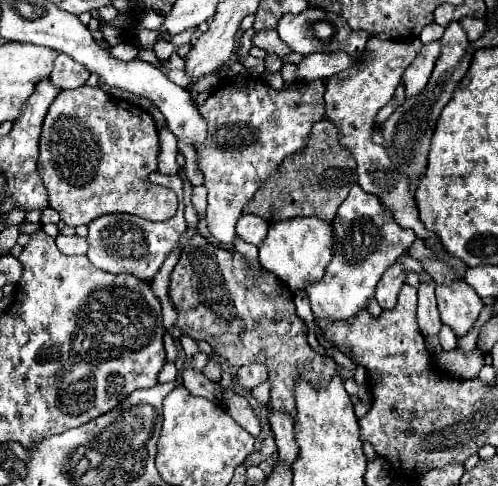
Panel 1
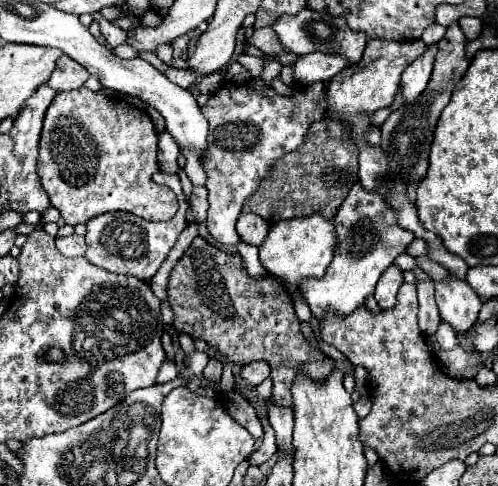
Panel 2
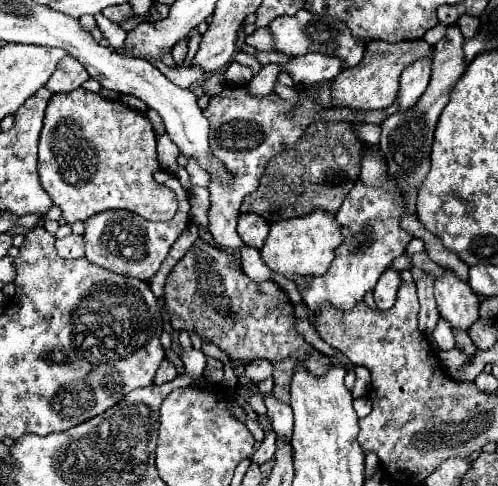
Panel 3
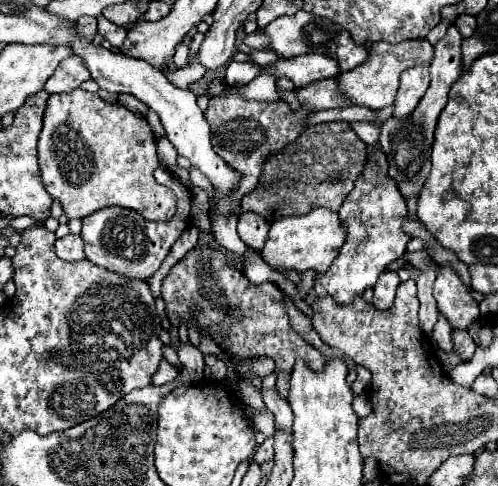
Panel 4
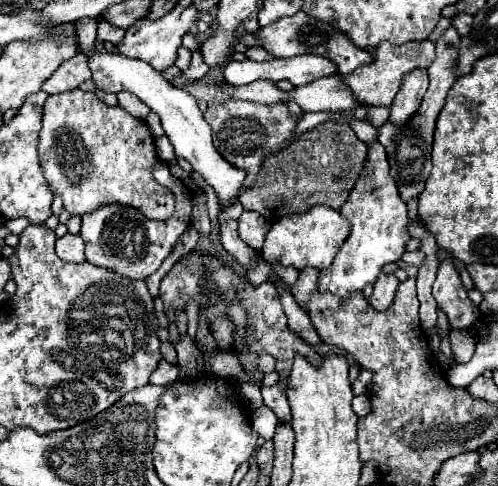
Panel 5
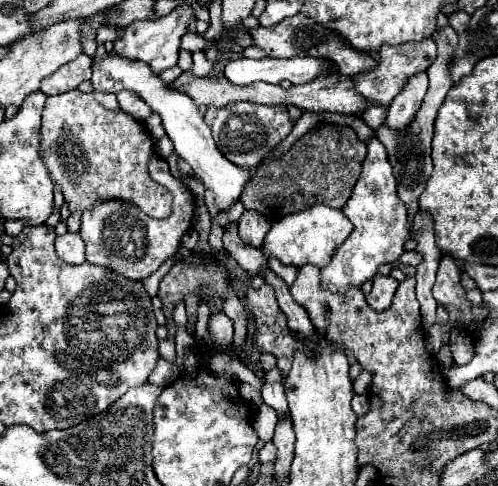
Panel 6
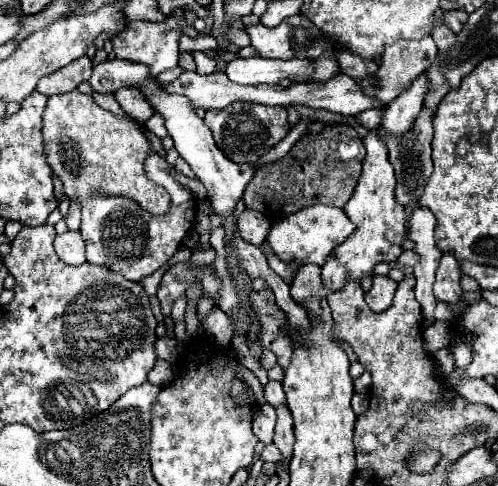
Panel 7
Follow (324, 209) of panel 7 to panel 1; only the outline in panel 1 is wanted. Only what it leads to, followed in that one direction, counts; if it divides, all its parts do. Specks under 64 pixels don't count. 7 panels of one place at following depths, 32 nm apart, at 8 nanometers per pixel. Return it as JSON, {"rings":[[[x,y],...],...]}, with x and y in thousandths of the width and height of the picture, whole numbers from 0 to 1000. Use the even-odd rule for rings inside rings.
{"rings":[[[622,444],[622,449],[586,449],[570,457],[554,457],[542,465],[538,486],[518,506],[522,510],[522,543],[530,556],[554,564],[570,576],[586,597],[606,597],[618,576],[643,576],[655,560],[655,547],[667,535],[667,461]]]}

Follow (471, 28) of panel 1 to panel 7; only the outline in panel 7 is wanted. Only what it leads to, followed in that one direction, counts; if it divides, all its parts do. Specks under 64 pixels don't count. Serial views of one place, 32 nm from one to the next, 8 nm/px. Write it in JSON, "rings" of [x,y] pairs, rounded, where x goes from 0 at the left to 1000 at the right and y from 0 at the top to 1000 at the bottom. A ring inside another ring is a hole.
{"rings":[[[904,21],[904,25],[892,25],[892,49],[908,62],[908,66],[924,66],[924,58],[932,53],[940,29],[928,25],[928,21]]]}

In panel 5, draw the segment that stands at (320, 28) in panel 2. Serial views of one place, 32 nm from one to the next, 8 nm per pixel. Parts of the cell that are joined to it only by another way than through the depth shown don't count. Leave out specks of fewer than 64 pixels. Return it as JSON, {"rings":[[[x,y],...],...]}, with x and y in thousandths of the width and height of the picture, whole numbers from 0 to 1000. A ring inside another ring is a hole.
{"rings":[[[598,25],[590,33],[558,41],[554,49],[522,58],[510,66],[510,74],[518,78],[522,95],[538,111],[546,111],[550,119],[586,119],[586,115],[602,115],[602,111],[635,111],[635,115],[651,115],[651,119],[667,123],[679,136],[683,152],[707,152],[715,140],[747,132],[743,107],[715,99],[687,66],[679,66],[679,58],[667,58],[663,49],[631,41],[631,37],[614,33],[610,25]]]}

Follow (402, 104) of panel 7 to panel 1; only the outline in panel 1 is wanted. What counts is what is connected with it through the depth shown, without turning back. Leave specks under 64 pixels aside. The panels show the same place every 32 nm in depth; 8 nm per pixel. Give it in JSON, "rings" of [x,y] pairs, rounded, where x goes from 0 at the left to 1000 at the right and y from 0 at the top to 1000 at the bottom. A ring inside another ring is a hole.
{"rings":[[[863,86],[847,99],[843,115],[835,115],[835,123],[815,140],[807,156],[815,202],[831,202],[839,189],[851,185],[880,111],[884,111],[884,86]]]}

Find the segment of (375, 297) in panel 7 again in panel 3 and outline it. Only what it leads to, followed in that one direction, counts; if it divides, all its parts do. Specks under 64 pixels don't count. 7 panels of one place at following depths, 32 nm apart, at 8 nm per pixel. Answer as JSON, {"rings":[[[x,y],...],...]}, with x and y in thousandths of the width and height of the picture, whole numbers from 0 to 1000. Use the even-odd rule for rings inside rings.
{"rings":[[[779,551],[763,568],[763,576],[759,576],[755,593],[751,593],[751,621],[755,621],[759,638],[779,638],[779,634],[791,630],[795,597],[799,597],[803,580],[807,580],[803,576],[803,564],[795,556],[787,556],[787,551]]]}

